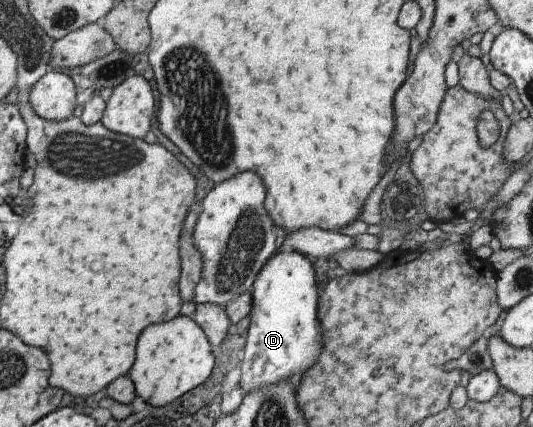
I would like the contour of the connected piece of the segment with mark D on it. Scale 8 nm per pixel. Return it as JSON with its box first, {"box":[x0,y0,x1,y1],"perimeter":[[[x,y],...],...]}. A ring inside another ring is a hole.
{"box":[238,248,324,393],"perimeter":[[[281,248],[261,265],[252,282],[253,291],[250,292],[252,298],[248,314],[250,321],[238,380],[242,393],[281,381],[291,381],[293,386],[297,386],[305,370],[317,360],[320,344],[324,343],[324,339],[322,338],[322,325],[318,320],[317,287],[315,287],[313,276],[311,260],[293,250]]]}

